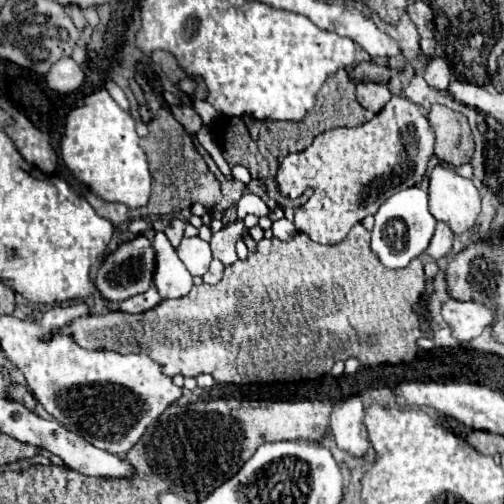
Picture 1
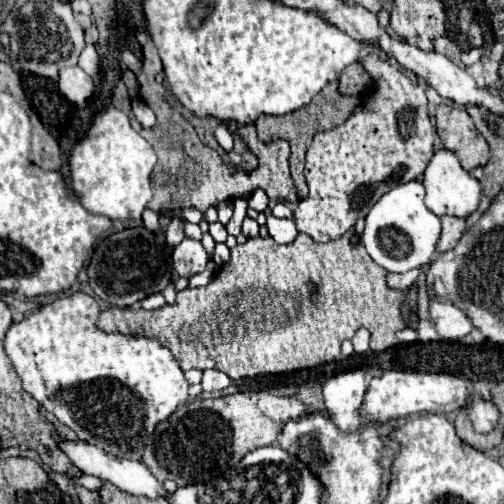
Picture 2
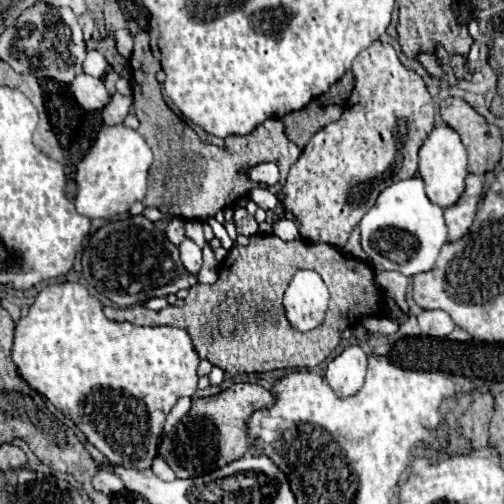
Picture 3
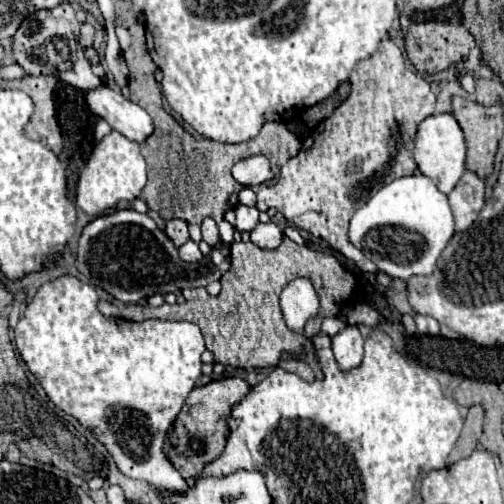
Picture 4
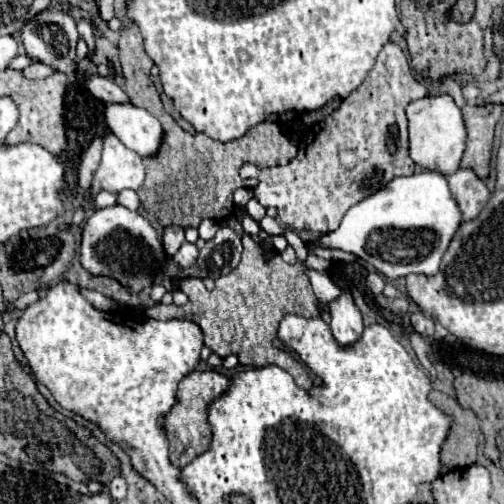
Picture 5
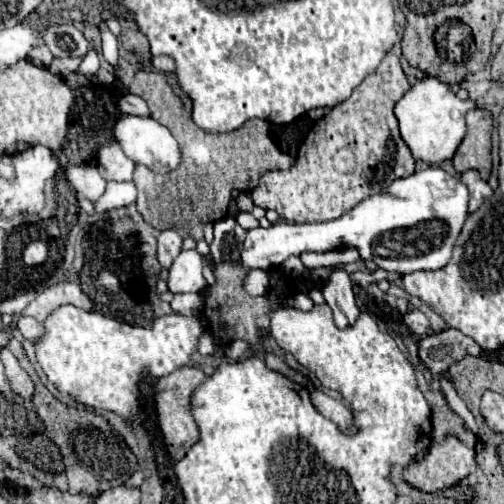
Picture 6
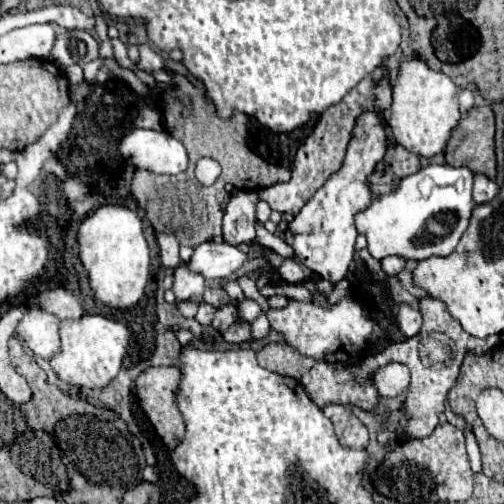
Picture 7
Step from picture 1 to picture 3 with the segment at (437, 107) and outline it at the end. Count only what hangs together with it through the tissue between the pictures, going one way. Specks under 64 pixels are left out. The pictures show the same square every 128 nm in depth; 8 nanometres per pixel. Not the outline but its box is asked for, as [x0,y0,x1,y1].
[440,98,502,174]

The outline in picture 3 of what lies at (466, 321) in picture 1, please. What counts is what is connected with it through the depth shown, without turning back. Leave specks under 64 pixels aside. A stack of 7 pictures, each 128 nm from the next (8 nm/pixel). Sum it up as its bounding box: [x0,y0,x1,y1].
[418,310,456,338]

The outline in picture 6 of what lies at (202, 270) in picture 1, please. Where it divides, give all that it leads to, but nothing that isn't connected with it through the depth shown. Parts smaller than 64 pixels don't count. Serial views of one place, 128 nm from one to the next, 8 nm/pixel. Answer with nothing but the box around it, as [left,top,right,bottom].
[168,250,206,294]

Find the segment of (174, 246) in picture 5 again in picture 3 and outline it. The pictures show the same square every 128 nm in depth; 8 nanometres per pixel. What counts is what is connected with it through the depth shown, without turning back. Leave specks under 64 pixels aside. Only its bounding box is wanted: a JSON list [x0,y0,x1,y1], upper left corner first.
[166,218,184,246]

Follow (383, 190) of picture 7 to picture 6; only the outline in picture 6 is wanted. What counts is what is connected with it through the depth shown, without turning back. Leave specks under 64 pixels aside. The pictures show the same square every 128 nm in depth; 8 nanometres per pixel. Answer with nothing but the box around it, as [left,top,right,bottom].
[252,52,414,222]

